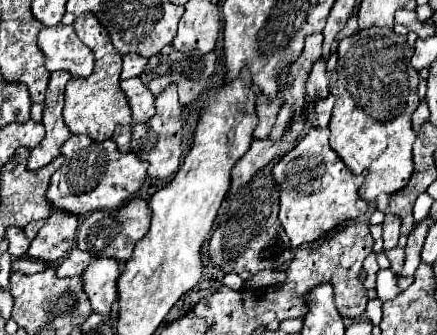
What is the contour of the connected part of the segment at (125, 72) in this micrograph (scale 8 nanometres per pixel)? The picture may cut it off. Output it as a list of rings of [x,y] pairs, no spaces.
[[[126,53],[126,55],[122,55],[122,59],[124,59],[124,67],[122,67],[122,79],[130,79],[130,77],[134,77],[134,75],[140,75],[142,71],[144,71],[144,65],[146,65],[146,57],[142,57],[142,55],[138,55],[138,53]]]

